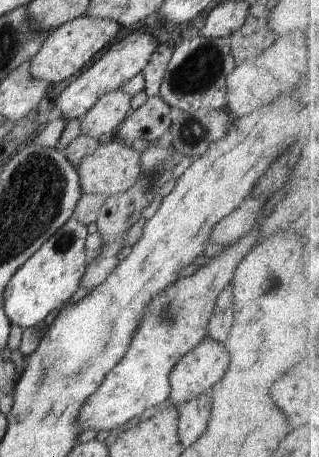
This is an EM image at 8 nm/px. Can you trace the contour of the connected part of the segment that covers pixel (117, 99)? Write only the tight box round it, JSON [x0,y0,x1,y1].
[81,89,132,139]

